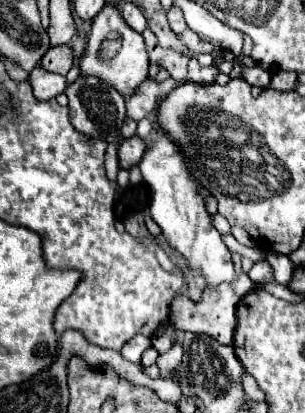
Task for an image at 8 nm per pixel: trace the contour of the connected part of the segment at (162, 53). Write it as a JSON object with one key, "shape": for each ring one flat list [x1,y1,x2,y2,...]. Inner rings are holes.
{"shape":[[147,28,143,34,145,38,145,44,147,44,147,52,149,52,149,60,151,62,157,62,157,64,163,64,167,68,167,72,171,74,173,80,177,82,185,82,187,80,187,56,179,54,179,52,173,52,169,48,161,48,157,44,157,38,153,36,153,32]]}

